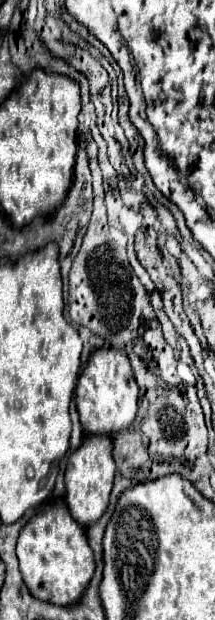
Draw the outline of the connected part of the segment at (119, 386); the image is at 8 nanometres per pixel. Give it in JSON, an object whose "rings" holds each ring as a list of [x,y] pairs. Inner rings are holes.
{"rings":[[[113,348],[97,350],[77,380],[75,402],[85,434],[113,436],[127,430],[137,414],[137,382],[133,378],[129,358]]]}

